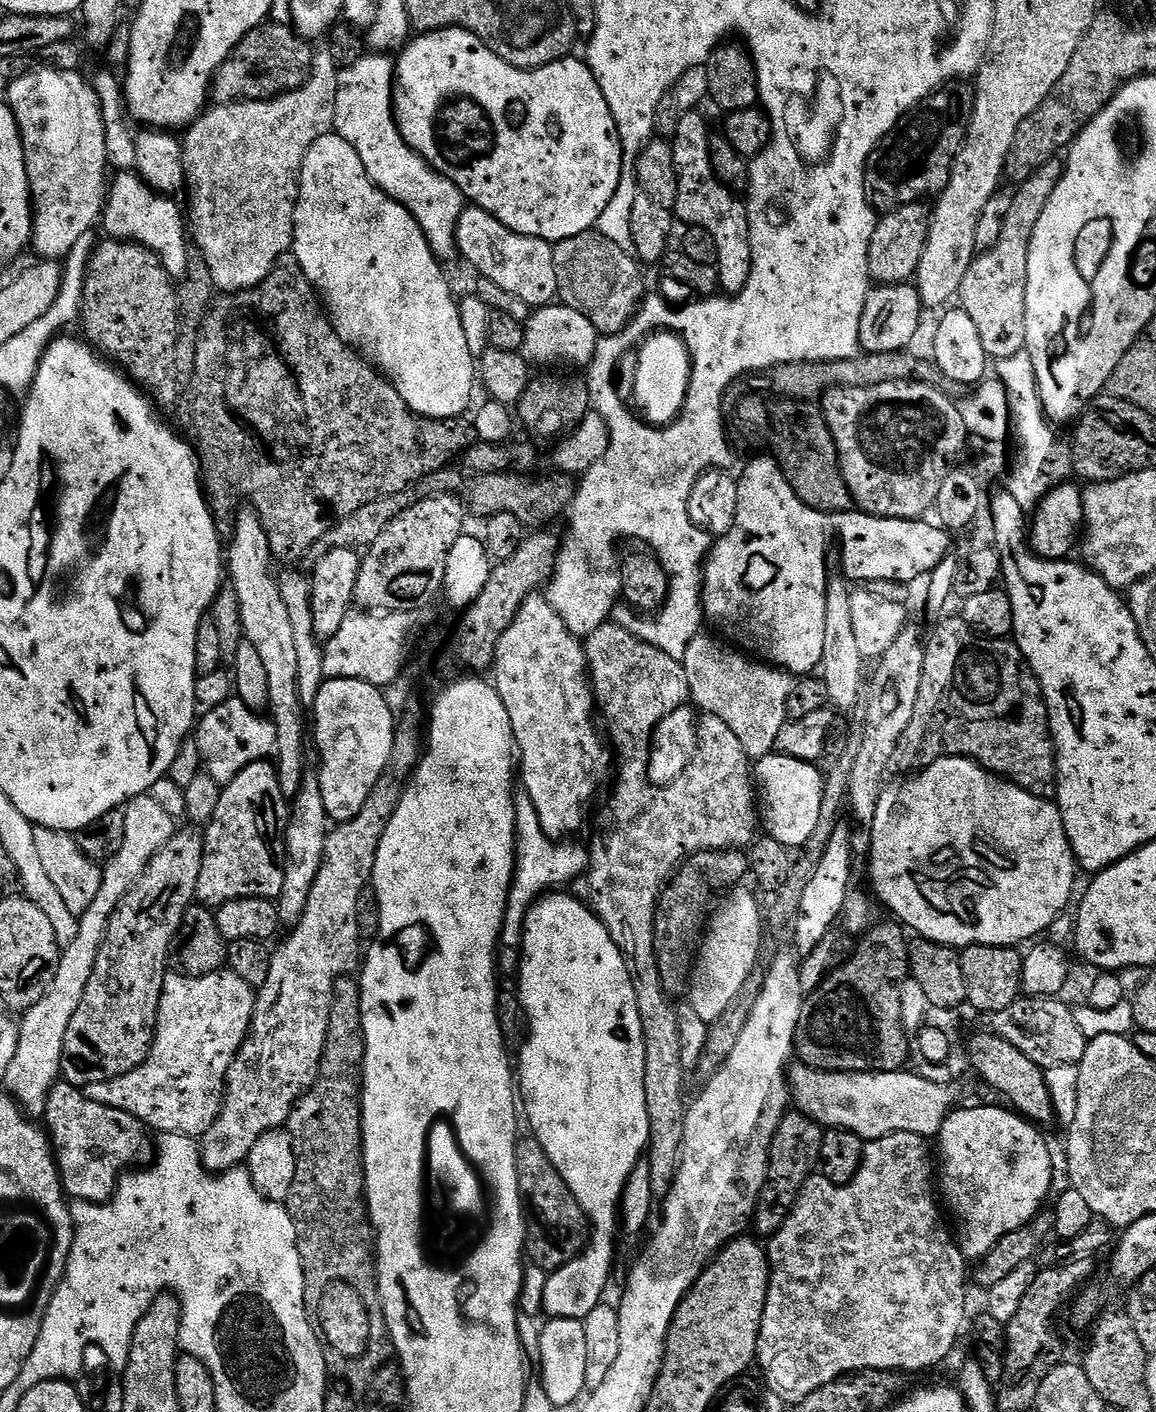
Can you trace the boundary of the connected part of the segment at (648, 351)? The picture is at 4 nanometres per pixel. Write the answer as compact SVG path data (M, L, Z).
M668 330L649 335L637 351L637 374L633 403L636 402L641 417L653 426L672 423L685 406L688 397L689 382L692 380L692 362L683 339Z

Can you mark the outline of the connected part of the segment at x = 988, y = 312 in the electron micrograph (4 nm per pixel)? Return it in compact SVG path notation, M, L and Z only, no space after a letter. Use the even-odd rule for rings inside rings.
M1056 158L1043 161L1037 167L1040 169L1013 194L1008 213L1004 216L1004 225L992 249L989 252L981 251L972 261L970 270L966 270L966 278L962 278L958 293L959 307L970 314L974 326L978 326L978 334L982 334L986 354L996 362L1025 349L1030 238L1034 234L1034 226L1038 226L1038 218L1042 218L1042 210L1046 210L1046 202L1050 202L1050 194L1054 194L1058 182L1064 177L1065 165L1058 161Z

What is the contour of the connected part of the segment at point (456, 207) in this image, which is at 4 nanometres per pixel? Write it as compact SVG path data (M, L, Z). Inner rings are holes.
M366 54L340 72L334 132L358 150L368 177L413 216L424 231L432 253L447 262L458 252L456 223L464 213L466 201L454 182L440 175L404 140L394 115L394 60L388 56L391 55Z

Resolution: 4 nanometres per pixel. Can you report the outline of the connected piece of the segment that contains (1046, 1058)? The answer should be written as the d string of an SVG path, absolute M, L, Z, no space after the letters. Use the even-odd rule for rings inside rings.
M1022 996L1010 1007L994 1013L996 1036L1016 1046L1041 1069L1064 1064L1077 1065L1085 1056L1088 1036L1084 1034L1075 1014L1062 1000L1049 996Z

